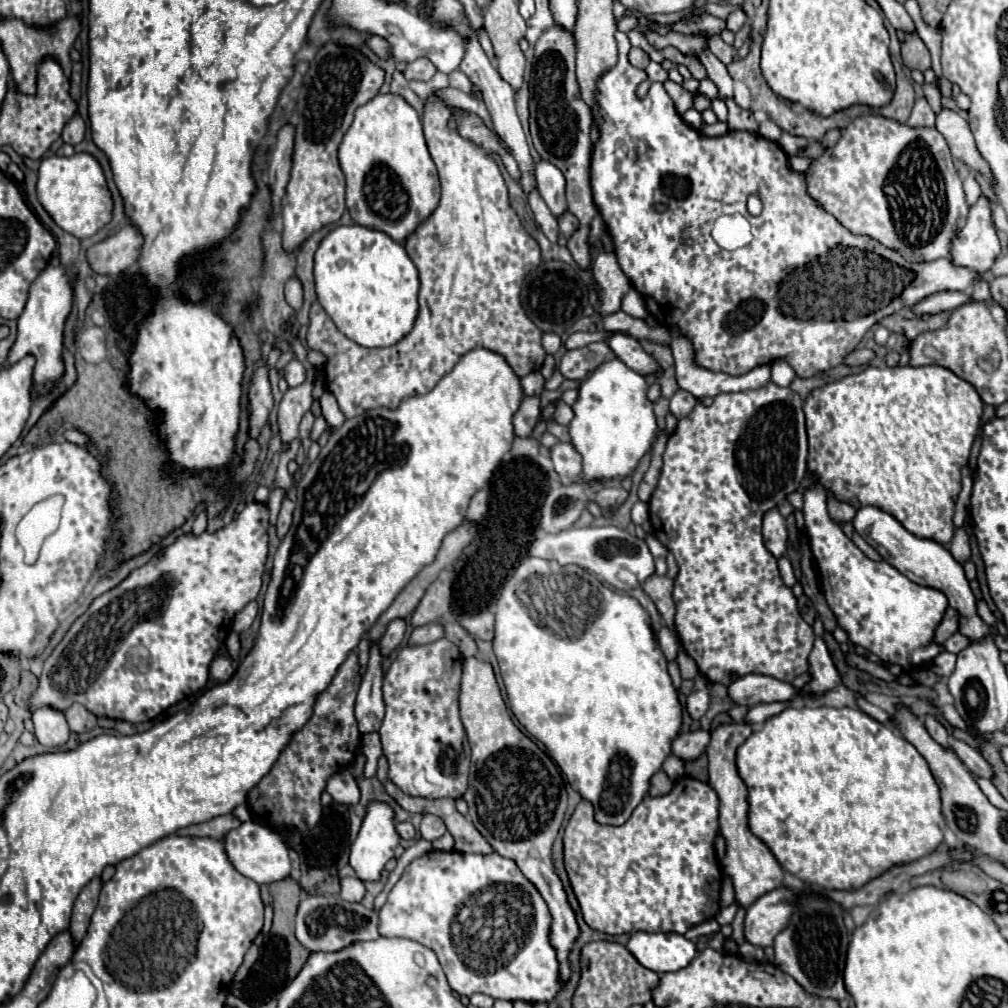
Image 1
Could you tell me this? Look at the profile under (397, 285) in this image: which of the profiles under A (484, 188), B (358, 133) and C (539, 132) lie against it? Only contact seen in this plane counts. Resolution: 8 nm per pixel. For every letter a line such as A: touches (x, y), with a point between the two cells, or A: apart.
A: touches (404, 335)
B: touches (380, 230)
C: apart

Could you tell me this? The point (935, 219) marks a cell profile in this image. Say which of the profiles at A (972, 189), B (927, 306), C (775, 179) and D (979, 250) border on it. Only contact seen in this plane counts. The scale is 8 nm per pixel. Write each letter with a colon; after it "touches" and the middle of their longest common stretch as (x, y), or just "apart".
A: touches (964, 192)
B: apart
C: touches (861, 234)
D: touches (958, 231)

